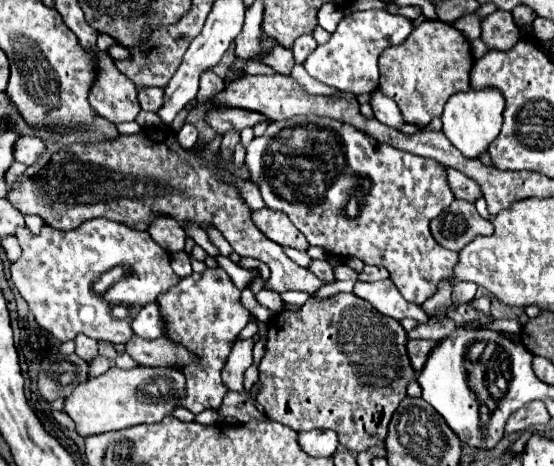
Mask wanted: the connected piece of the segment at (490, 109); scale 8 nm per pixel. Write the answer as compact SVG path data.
M470 88L468 92L456 92L444 106L442 132L466 158L478 158L478 154L486 152L488 144L498 136L502 126L502 110L504 96L500 96L500 92L496 92L494 88Z

